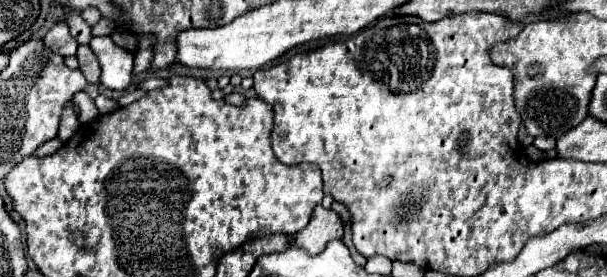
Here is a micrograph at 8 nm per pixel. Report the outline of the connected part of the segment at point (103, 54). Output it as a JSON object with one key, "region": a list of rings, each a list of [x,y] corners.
{"region":[[[109,35],[93,37],[89,47],[93,49],[101,65],[101,83],[111,91],[123,93],[131,83],[133,55],[123,47],[115,45]]]}

